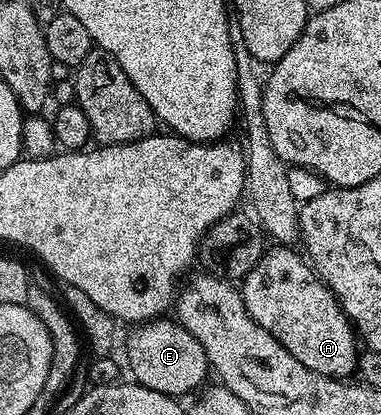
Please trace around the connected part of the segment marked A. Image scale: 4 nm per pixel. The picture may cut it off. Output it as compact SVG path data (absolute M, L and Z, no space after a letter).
M278 244L273 248L275 250L267 249L262 259L252 268L252 272L248 272L246 277L241 279L240 293L244 300L244 308L252 316L252 320L256 320L256 324L264 328L264 332L272 335L281 346L288 348L288 352L296 356L296 360L300 360L304 368L329 378L349 379L349 374L353 375L358 369L360 353L360 342L350 319L342 311L334 293L297 249L290 250L294 248L286 244Z

